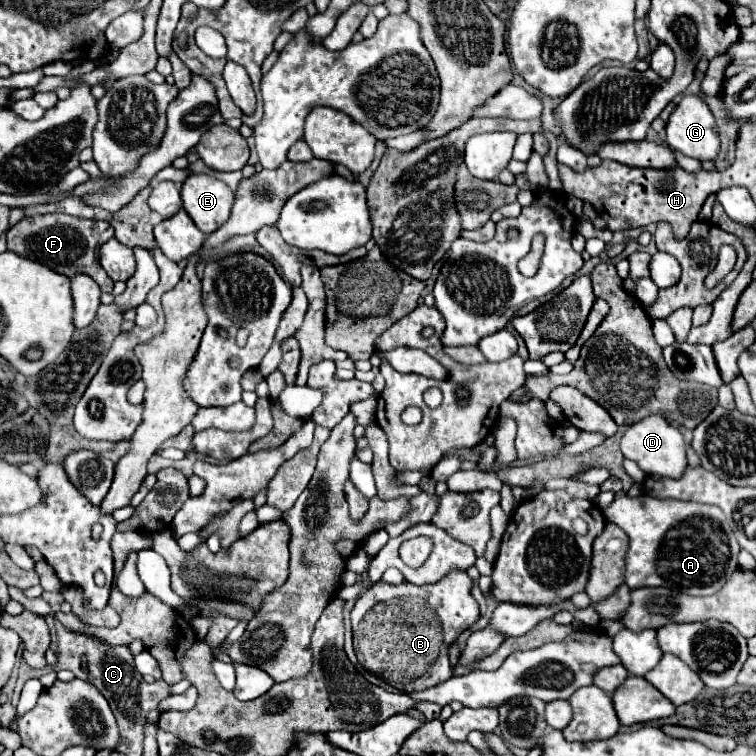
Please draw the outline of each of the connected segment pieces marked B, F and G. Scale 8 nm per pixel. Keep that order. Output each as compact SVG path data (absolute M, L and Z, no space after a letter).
M450 571L446 579L430 585L412 585L408 581L400 585L376 583L368 587L352 609L352 631L354 631L354 653L360 665L388 681L398 691L424 691L426 687L434 687L452 677L452 669L448 673L448 649L458 639L458 635L468 629L474 621L478 621L478 603L470 595L472 579L466 571Z
M46 213L26 217L18 221L14 227L10 227L6 233L6 247L8 251L14 251L26 259L34 259L36 263L42 263L52 271L66 275L68 279L72 279L74 273L90 275L102 291L110 293L114 283L96 259L98 247L104 245L110 237L114 237L114 229L106 221L90 221L66 213Z
M682 97L666 123L666 145L698 161L714 161L720 139L714 115L700 97Z

